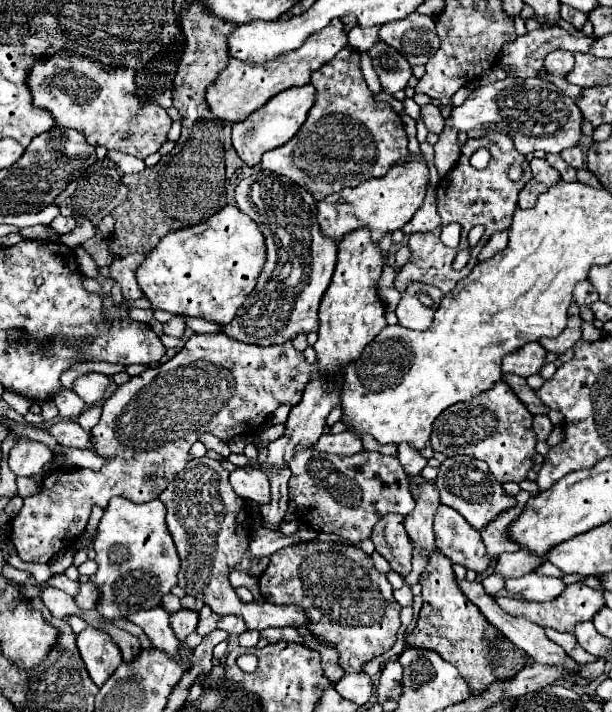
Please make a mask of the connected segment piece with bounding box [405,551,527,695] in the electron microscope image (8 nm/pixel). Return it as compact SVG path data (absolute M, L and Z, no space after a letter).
M435 551L431 555L427 571L421 575L421 587L423 609L419 613L415 629L405 635L405 641L409 647L435 651L445 661L453 663L459 669L461 677L467 681L471 695L479 695L491 683L497 683L501 679L509 681L527 665L525 653L509 639L501 637L501 633L491 623L487 623L479 607L461 595L459 587L455 587L451 561L441 551Z

